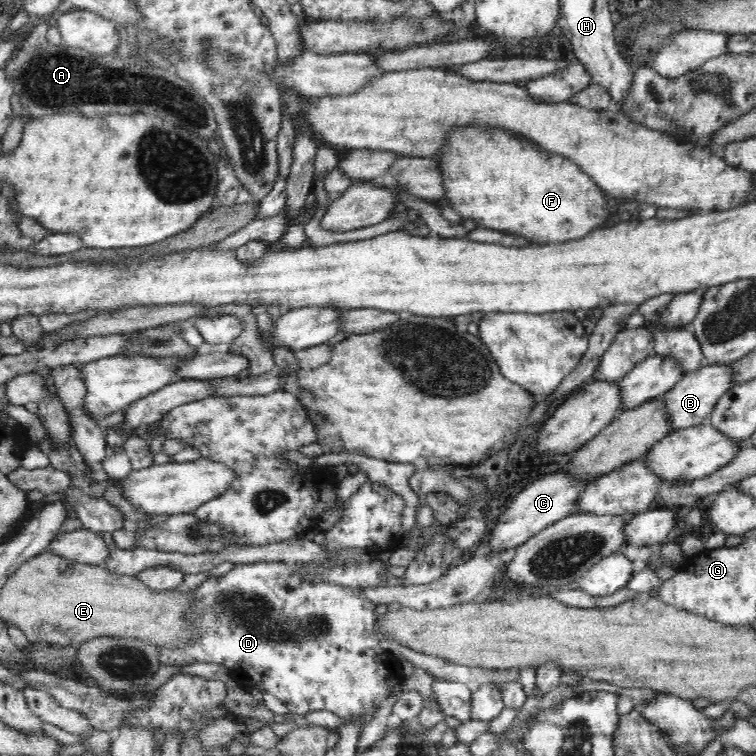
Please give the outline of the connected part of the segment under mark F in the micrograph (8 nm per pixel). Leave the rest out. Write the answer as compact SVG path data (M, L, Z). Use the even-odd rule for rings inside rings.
M456 127L438 161L446 187L445 198L461 218L473 221L476 226L524 237L534 245L562 244L584 238L611 215L606 194L577 164L498 127Z

